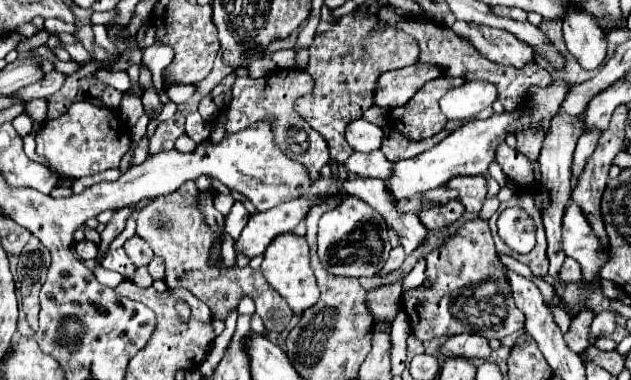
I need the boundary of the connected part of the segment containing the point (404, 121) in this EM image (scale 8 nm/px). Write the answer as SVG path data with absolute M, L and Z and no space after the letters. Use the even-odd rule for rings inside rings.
M441 77L435 79L433 83L425 83L425 87L421 87L421 91L417 91L417 95L413 95L413 99L409 99L405 107L397 107L391 111L391 119L395 127L405 137L415 141L433 137L447 123L447 117L439 109L439 99L449 89L459 87L461 83L465 83L465 79L461 77L457 79L457 85L455 79L451 77Z

